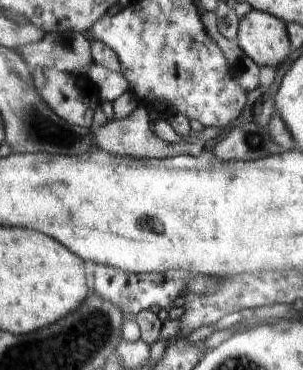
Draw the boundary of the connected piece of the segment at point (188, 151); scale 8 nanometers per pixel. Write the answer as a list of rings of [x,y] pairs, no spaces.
[[[140,104],[126,118],[108,121],[104,126],[97,127],[94,130],[94,142],[98,144],[98,149],[103,151],[120,156],[129,156],[130,158],[147,158],[148,160],[174,158],[175,156],[193,156],[198,158],[204,152],[204,142],[186,142],[181,140],[180,142],[168,144],[168,142],[160,140],[152,132],[148,108]]]

